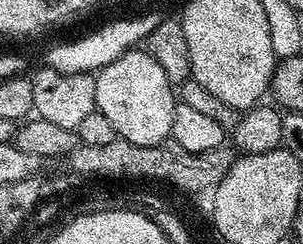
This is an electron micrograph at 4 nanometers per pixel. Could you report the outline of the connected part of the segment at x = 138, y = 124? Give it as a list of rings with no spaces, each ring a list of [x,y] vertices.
[[[146,49],[129,50],[111,64],[100,68],[95,75],[95,84],[97,85],[95,106],[98,111],[105,113],[105,117],[109,117],[118,138],[129,141],[133,145],[157,145],[170,136],[177,91],[169,81],[169,77],[165,77],[161,65],[153,61],[153,57]]]

